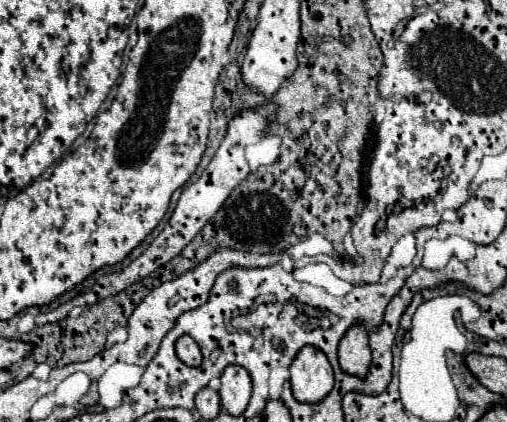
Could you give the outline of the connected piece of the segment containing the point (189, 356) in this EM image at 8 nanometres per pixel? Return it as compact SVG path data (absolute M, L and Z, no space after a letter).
M186 334L176 340L176 354L188 366L200 366L202 364L202 352L200 352L198 344Z

